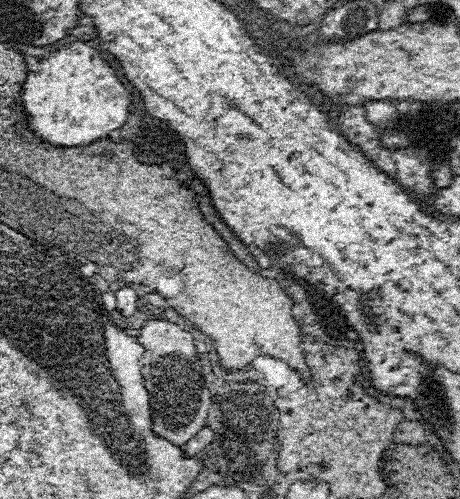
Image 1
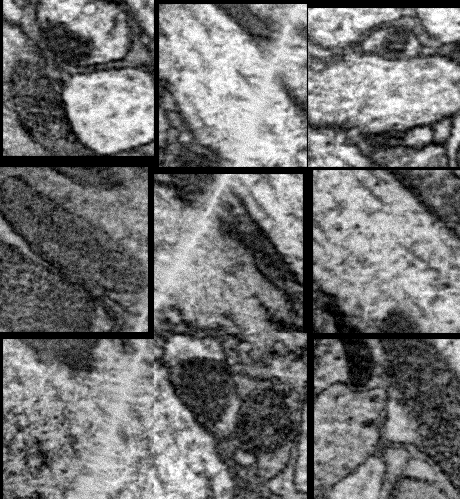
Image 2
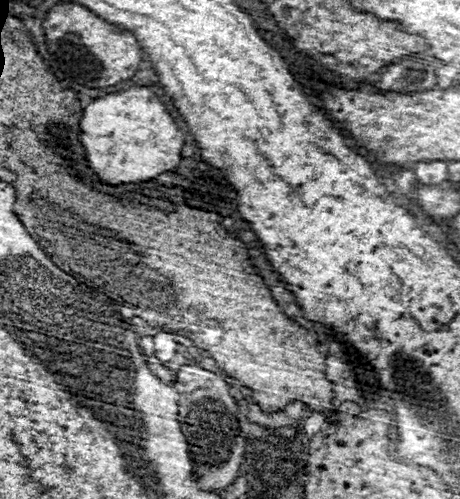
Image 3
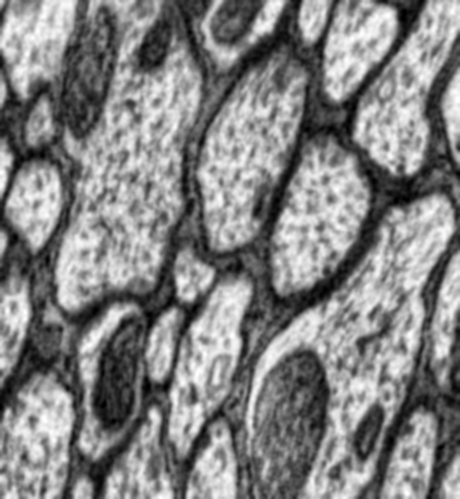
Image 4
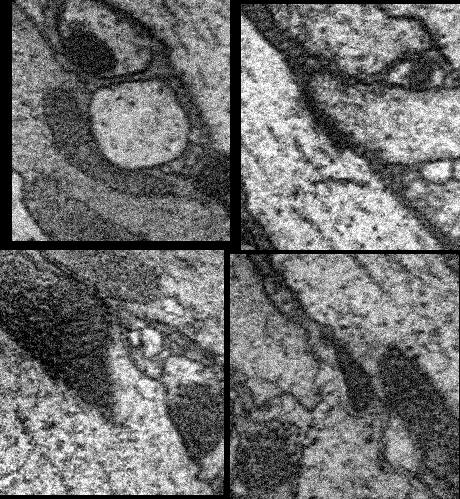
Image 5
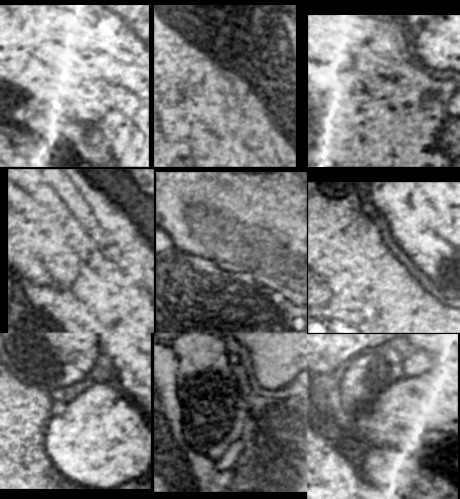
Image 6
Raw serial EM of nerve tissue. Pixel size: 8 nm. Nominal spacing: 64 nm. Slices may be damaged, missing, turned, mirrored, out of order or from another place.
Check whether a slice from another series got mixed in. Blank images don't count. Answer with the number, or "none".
4

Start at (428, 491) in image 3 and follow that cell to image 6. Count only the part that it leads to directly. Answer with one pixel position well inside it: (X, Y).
(459, 104)

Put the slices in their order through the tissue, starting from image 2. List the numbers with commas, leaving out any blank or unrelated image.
2, 5, 3, 1, 6

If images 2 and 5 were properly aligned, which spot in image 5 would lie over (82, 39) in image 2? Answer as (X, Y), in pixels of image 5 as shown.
(110, 52)

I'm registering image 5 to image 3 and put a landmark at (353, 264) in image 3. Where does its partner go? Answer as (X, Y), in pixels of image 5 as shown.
(346, 266)

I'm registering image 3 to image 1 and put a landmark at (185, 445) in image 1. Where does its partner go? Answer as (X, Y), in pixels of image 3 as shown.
(215, 494)

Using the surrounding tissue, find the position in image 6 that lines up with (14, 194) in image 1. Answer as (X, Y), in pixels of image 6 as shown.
(202, 220)

